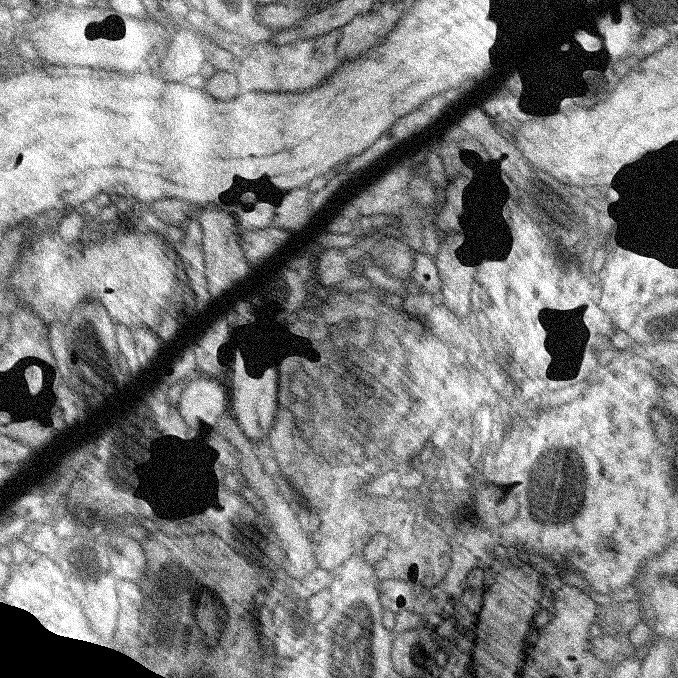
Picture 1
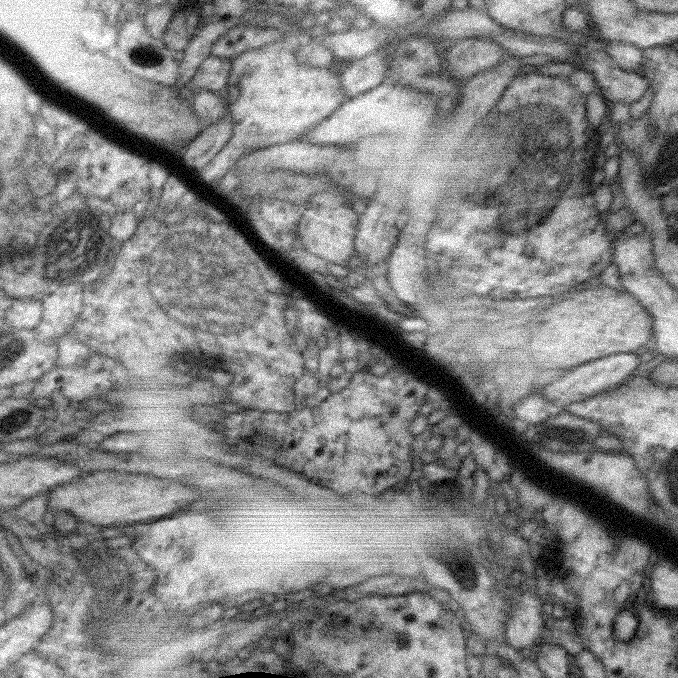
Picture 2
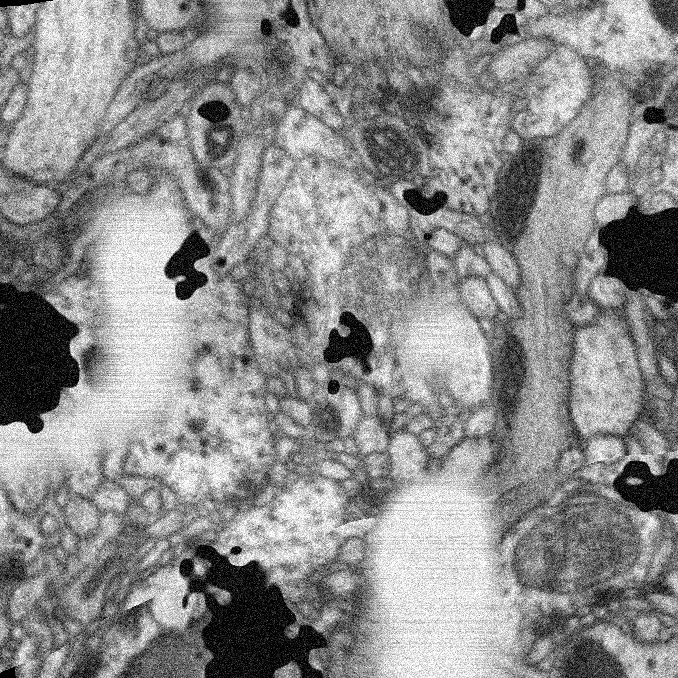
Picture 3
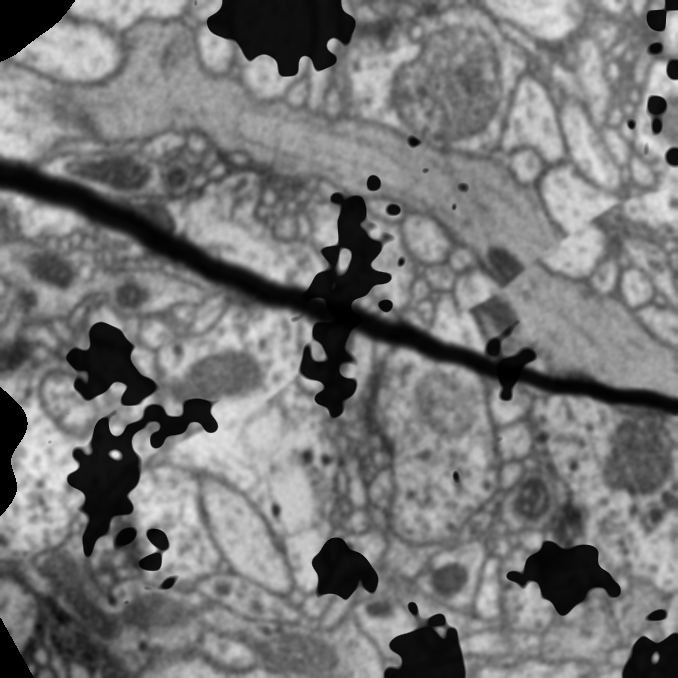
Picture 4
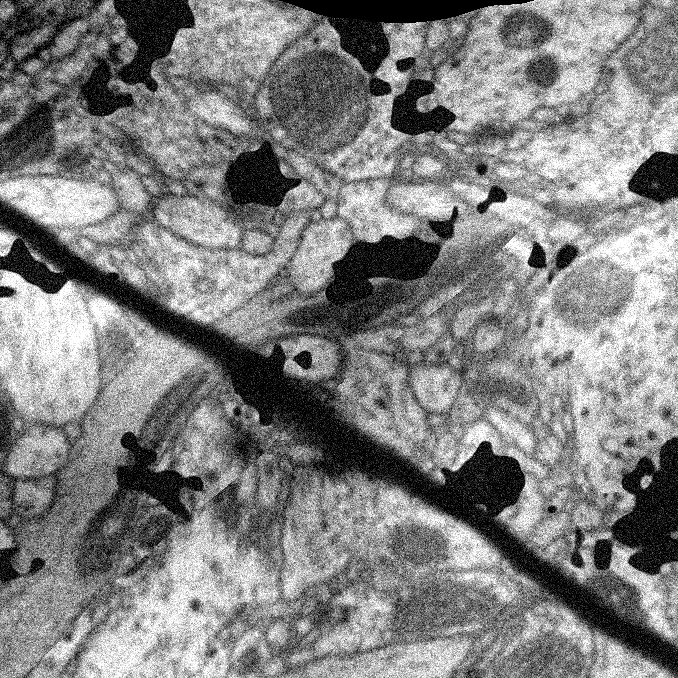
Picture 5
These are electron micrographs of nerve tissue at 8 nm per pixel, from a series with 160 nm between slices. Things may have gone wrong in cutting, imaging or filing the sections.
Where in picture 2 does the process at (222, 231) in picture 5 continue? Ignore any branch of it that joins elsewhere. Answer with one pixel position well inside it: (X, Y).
(382, 109)

